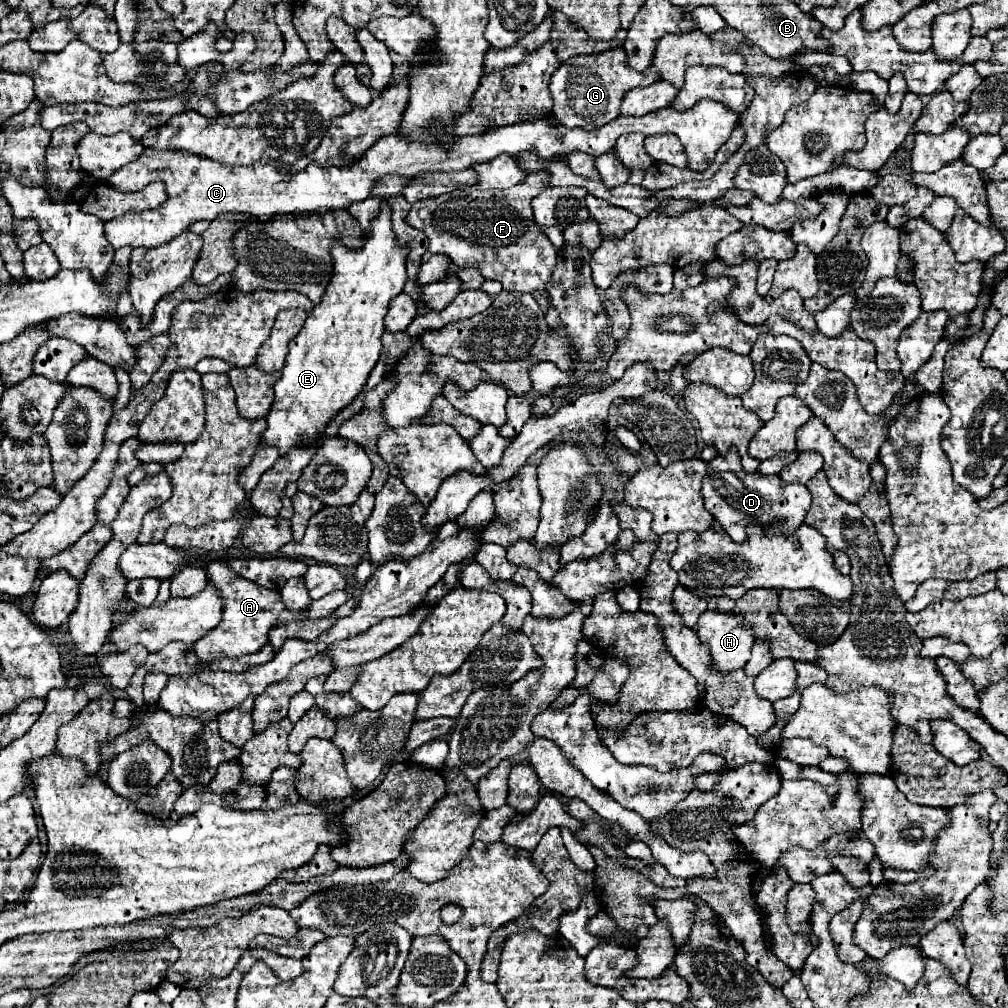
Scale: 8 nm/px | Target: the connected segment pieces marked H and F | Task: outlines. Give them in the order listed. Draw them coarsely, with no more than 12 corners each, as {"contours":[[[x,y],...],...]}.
{"contours":[[[705,611],[695,633],[715,673],[741,669],[753,647],[747,621]],[[457,191],[417,201],[407,223],[431,253],[475,267],[511,293],[539,291],[557,251],[531,201]]]}

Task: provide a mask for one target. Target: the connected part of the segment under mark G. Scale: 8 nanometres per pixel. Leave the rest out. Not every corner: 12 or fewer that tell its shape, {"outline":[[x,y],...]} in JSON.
{"outline":[[621,47],[561,63],[549,83],[553,117],[595,129],[623,93],[661,79],[627,65]]}

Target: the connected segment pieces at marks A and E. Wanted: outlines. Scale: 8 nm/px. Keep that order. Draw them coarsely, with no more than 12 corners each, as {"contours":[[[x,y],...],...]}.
{"contours":[[[227,561],[207,579],[223,617],[195,641],[209,663],[259,651],[271,625],[293,621],[281,594],[243,579]],[[379,177],[363,247],[331,245],[331,281],[289,343],[263,441],[321,437],[381,355],[409,245]]]}

